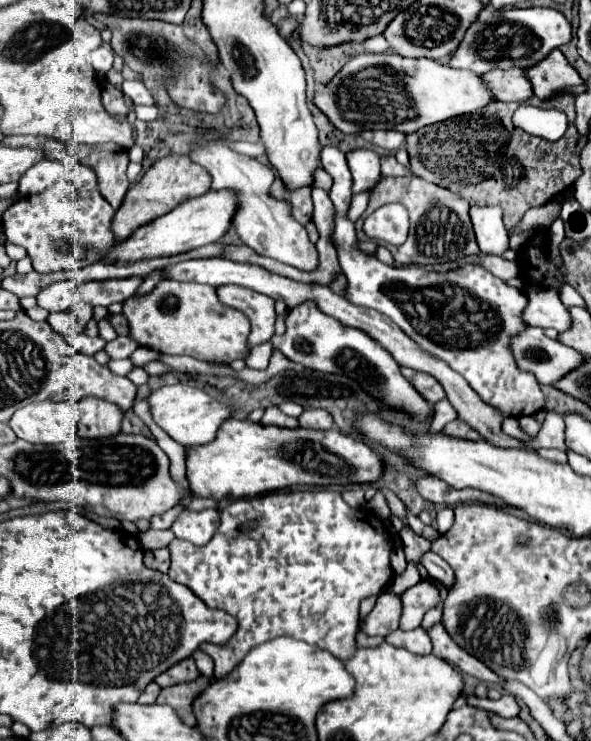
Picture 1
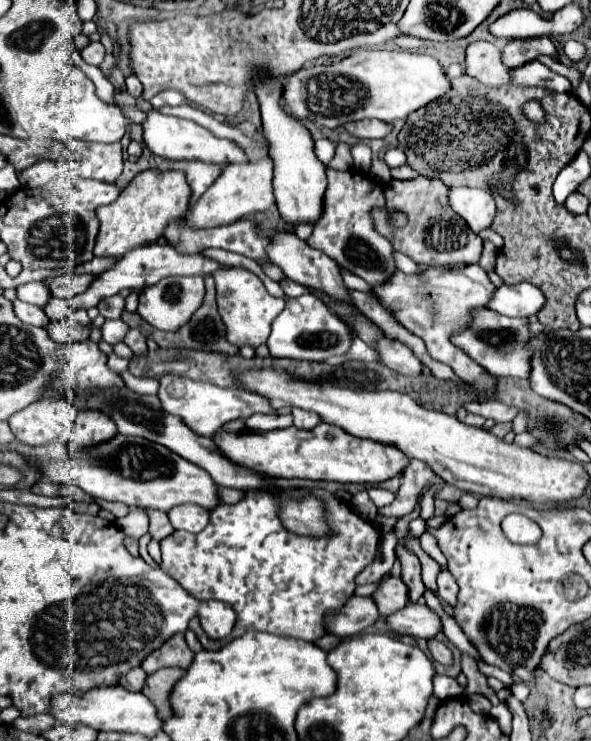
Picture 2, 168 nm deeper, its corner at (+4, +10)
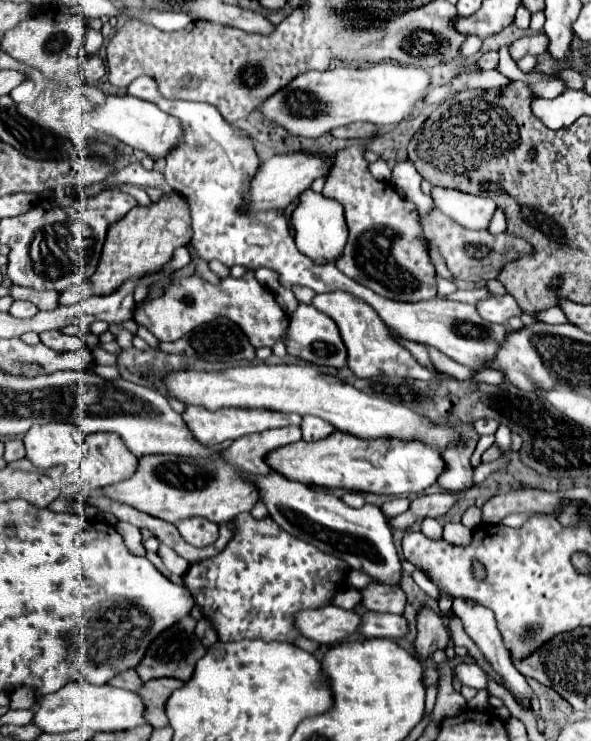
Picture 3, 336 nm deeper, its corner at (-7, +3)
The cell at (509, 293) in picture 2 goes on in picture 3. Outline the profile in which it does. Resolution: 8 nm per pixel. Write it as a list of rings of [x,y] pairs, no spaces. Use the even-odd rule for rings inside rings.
[[[506,294],[506,296],[496,296],[496,298],[484,298],[476,304],[476,310],[482,320],[504,324],[512,316],[520,316],[522,308],[516,304],[516,300]]]

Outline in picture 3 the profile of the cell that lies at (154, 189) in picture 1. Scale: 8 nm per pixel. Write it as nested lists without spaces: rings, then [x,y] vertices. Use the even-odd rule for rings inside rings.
[[[172,192],[150,208],[132,208],[132,212],[128,212],[112,226],[112,230],[108,230],[98,268],[90,280],[84,282],[90,290],[90,296],[112,294],[130,278],[142,278],[152,272],[160,272],[172,260],[174,250],[186,246],[190,238],[192,226],[188,216],[188,202],[180,194]]]

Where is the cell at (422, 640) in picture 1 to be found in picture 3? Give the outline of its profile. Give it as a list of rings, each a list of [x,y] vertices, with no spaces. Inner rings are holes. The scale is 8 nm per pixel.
[[[474,662],[456,666],[456,676],[462,684],[466,684],[470,688],[476,688],[476,690],[486,690],[488,688],[488,676]]]

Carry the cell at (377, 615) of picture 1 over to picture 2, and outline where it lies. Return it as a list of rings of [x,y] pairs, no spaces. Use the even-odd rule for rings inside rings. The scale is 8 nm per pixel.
[[[353,595],[349,603],[345,605],[345,609],[337,613],[337,617],[329,617],[329,633],[339,635],[339,637],[351,637],[375,625],[379,617],[381,615],[373,597]]]

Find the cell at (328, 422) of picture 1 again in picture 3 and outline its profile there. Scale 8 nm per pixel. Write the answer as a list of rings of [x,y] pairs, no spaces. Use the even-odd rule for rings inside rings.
[[[304,416],[300,428],[302,428],[302,438],[304,438],[306,442],[322,440],[322,438],[330,436],[330,434],[336,430],[336,428],[332,428],[332,424],[320,420],[318,416]]]

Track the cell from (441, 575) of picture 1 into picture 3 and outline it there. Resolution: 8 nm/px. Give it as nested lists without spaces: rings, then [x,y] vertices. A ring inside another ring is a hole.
[[[454,598],[454,602],[452,602],[452,610],[454,610],[454,614],[462,620],[466,634],[478,644],[478,648],[480,648],[480,650],[484,652],[484,656],[490,660],[492,668],[504,678],[504,682],[508,684],[510,692],[512,692],[518,700],[526,700],[526,702],[528,702],[530,696],[532,696],[532,688],[526,684],[526,678],[524,678],[520,672],[516,672],[516,668],[512,668],[510,652],[504,648],[500,630],[496,628],[494,614],[492,614],[488,608],[484,608],[484,606],[476,606],[476,602],[474,602],[474,600],[468,600],[468,598]]]

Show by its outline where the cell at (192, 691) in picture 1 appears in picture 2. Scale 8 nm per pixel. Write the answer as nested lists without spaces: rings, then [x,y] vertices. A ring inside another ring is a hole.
[[[161,669],[153,675],[147,677],[145,681],[145,687],[143,687],[143,695],[147,695],[155,705],[157,705],[157,711],[159,711],[159,717],[161,719],[169,719],[173,717],[173,707],[169,703],[169,697],[171,697],[171,691],[175,687],[175,683],[185,675],[185,669]]]

